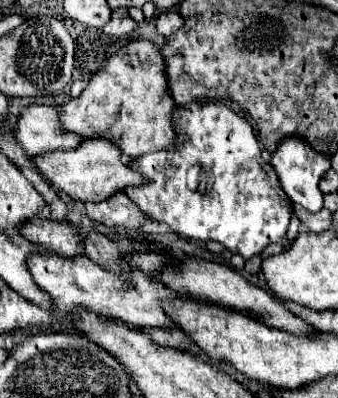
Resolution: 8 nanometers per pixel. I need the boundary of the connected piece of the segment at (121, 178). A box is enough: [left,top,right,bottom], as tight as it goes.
[34,141,144,201]

